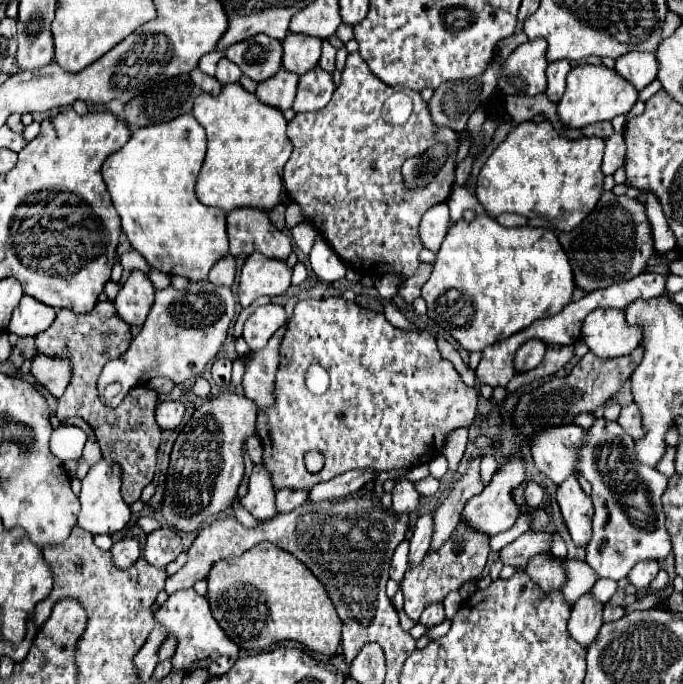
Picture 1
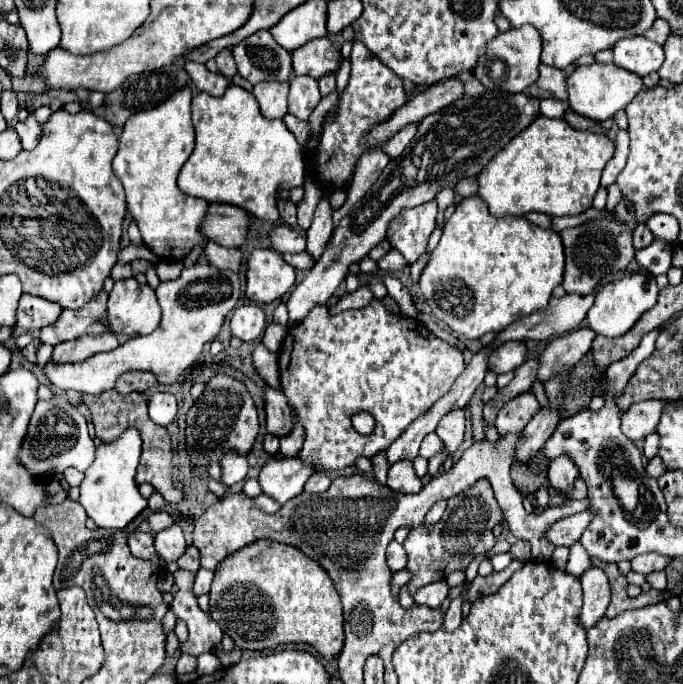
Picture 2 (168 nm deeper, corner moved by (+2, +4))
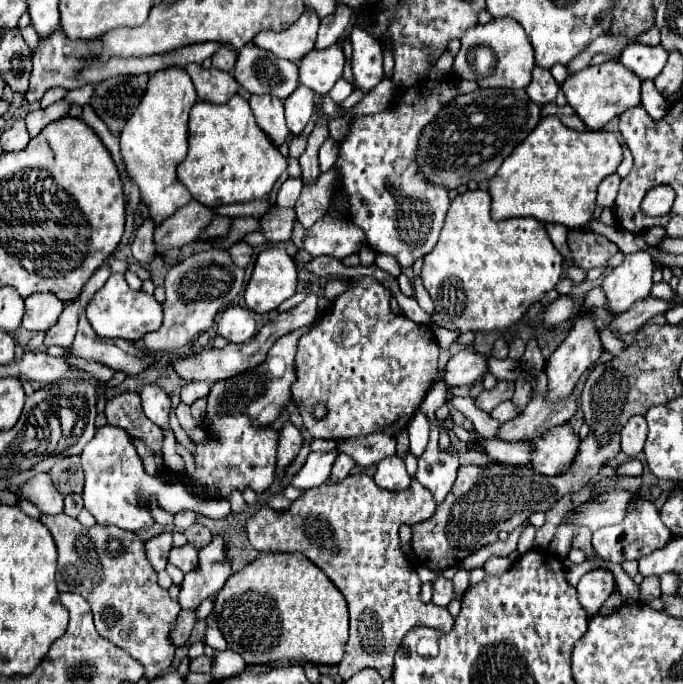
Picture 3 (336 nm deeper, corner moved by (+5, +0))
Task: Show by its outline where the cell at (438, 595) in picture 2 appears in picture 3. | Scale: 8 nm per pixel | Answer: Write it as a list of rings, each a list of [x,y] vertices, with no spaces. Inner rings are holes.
[[[439,577],[435,583],[433,583],[433,603],[435,605],[441,605],[441,607],[447,607],[449,601],[453,599],[455,591],[453,591],[453,581],[445,579],[445,577]]]

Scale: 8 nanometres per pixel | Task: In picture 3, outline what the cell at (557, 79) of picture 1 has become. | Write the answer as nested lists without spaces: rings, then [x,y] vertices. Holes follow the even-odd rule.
[[[535,67],[533,69],[533,79],[531,79],[531,83],[527,85],[525,91],[531,97],[531,101],[535,101],[537,105],[545,105],[545,103],[555,101],[557,91],[559,91],[559,83],[553,79],[549,69]]]

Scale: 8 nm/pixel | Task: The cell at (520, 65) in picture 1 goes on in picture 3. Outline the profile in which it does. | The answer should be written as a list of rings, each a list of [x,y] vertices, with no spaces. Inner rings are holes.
[[[509,17],[491,19],[485,25],[475,25],[475,29],[467,29],[467,35],[461,37],[461,49],[453,63],[453,73],[459,79],[473,79],[481,87],[527,87],[531,83],[531,69],[535,67],[533,45],[525,33],[525,29]],[[479,47],[487,47],[495,53],[495,69],[489,75],[479,75],[475,71],[475,51]]]

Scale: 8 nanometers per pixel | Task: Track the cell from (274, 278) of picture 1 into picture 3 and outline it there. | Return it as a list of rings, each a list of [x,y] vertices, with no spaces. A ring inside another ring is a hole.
[[[279,247],[259,253],[245,289],[245,303],[255,313],[269,313],[297,291],[293,257]]]

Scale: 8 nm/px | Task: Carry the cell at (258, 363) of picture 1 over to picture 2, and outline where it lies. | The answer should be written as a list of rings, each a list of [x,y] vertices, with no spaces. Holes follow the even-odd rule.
[[[266,385],[262,389],[262,399],[264,399],[264,413],[266,413],[266,429],[272,435],[284,437],[292,429],[292,419],[290,419],[290,409],[286,403],[286,397],[280,389],[274,389]]]

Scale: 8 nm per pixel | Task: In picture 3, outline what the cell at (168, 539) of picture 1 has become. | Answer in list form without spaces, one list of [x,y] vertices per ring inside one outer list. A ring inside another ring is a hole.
[[[185,545],[185,547],[175,547],[169,553],[169,563],[173,563],[175,567],[179,567],[183,573],[195,569],[195,561],[197,561],[197,549],[193,545]]]

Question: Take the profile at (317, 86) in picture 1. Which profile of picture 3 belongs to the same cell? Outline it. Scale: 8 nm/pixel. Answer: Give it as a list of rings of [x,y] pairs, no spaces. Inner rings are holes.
[[[299,85],[295,89],[295,93],[291,93],[291,97],[287,97],[283,101],[285,105],[285,119],[287,119],[287,127],[291,135],[301,135],[311,113],[315,107],[315,93],[311,93],[311,89]]]

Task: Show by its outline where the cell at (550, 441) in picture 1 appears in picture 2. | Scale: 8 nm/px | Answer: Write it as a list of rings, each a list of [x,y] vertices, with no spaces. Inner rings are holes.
[[[524,393],[502,407],[496,419],[498,433],[518,433],[522,431],[528,421],[540,411],[540,405],[536,403],[536,397],[530,393]]]

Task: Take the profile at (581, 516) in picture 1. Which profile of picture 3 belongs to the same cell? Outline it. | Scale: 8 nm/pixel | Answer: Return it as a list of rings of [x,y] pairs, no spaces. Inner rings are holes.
[[[563,423],[547,429],[539,437],[527,439],[527,443],[533,447],[531,467],[541,475],[559,475],[573,463],[581,439],[569,423]]]

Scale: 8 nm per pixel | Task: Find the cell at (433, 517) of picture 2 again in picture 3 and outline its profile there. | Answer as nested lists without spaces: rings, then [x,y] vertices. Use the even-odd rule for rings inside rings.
[[[431,435],[425,453],[419,457],[419,469],[415,473],[415,479],[431,489],[437,503],[441,503],[455,483],[459,459],[457,453],[441,451],[437,439],[439,435]]]

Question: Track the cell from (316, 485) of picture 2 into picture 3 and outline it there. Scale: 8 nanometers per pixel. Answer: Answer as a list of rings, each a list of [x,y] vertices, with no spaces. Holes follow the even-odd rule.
[[[341,453],[339,459],[337,459],[337,463],[335,463],[335,467],[333,467],[333,471],[331,471],[331,477],[329,477],[329,479],[331,479],[331,481],[341,481],[341,479],[345,479],[355,465],[357,465],[357,463],[355,463],[349,455]]]

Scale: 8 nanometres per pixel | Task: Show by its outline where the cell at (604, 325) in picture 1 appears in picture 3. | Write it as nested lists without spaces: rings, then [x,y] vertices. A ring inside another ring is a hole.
[[[635,251],[625,255],[623,263],[609,271],[603,279],[603,289],[607,293],[607,303],[615,313],[627,311],[633,303],[643,301],[651,291],[653,259],[649,251]]]

